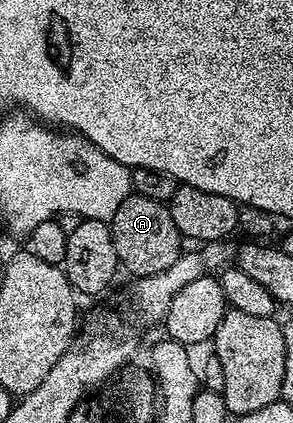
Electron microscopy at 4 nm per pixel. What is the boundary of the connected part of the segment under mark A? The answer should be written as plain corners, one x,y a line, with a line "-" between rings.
135,192
128,194
118,212
114,212
111,223
114,236
114,252
118,256
120,266
132,273
133,279
149,278
158,272
166,272
174,260
182,253
182,235
178,232
178,224
174,224
174,216
170,216
167,205
158,200
150,200
150,196
142,196

